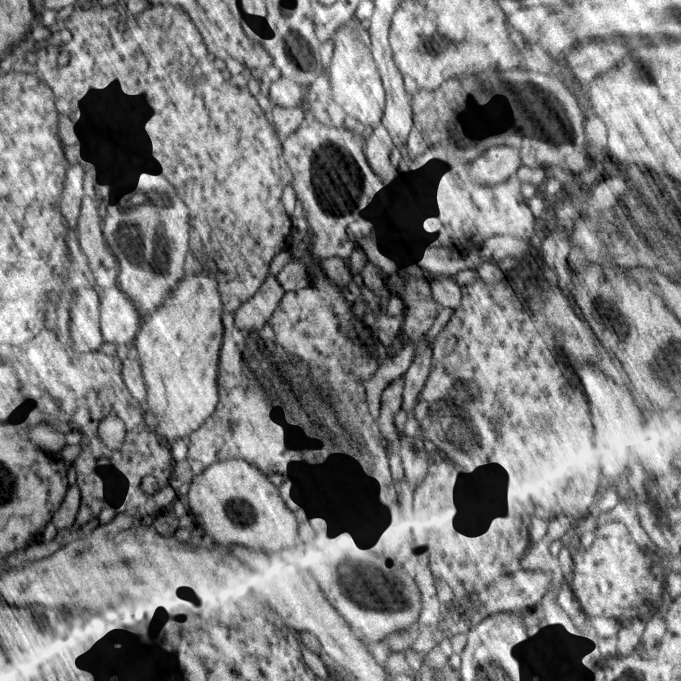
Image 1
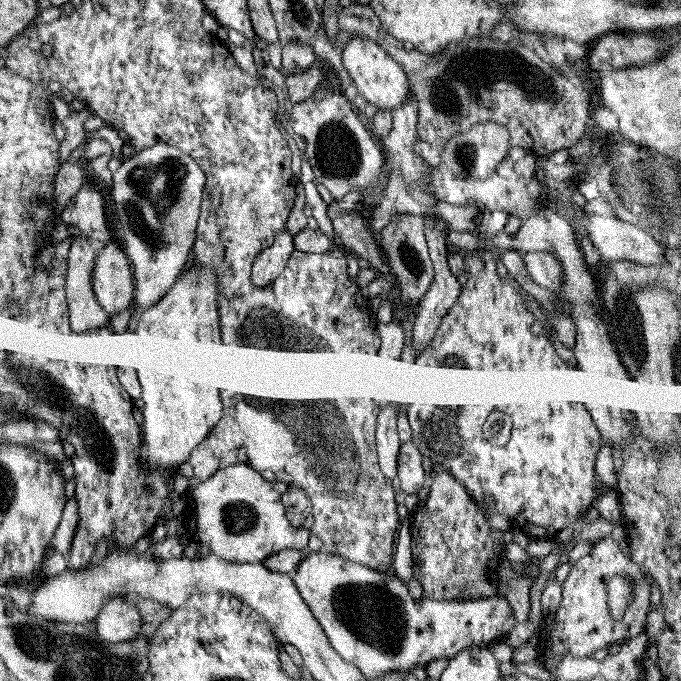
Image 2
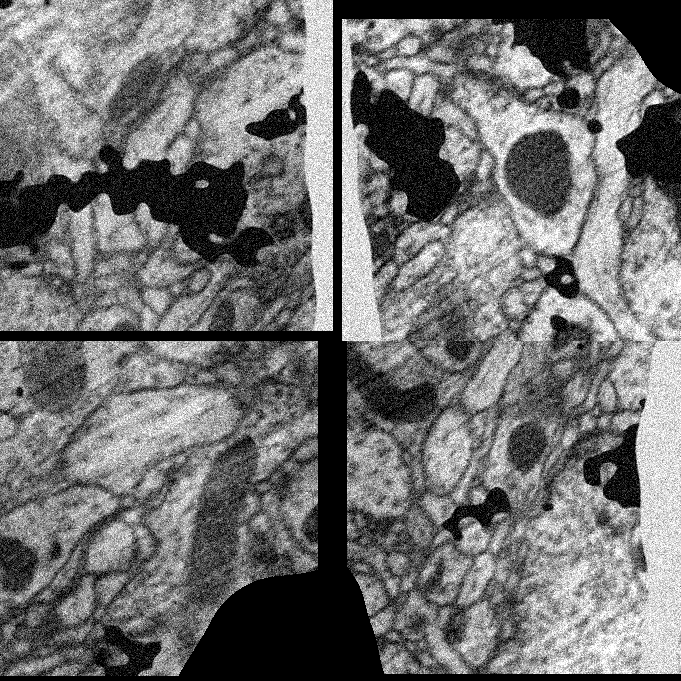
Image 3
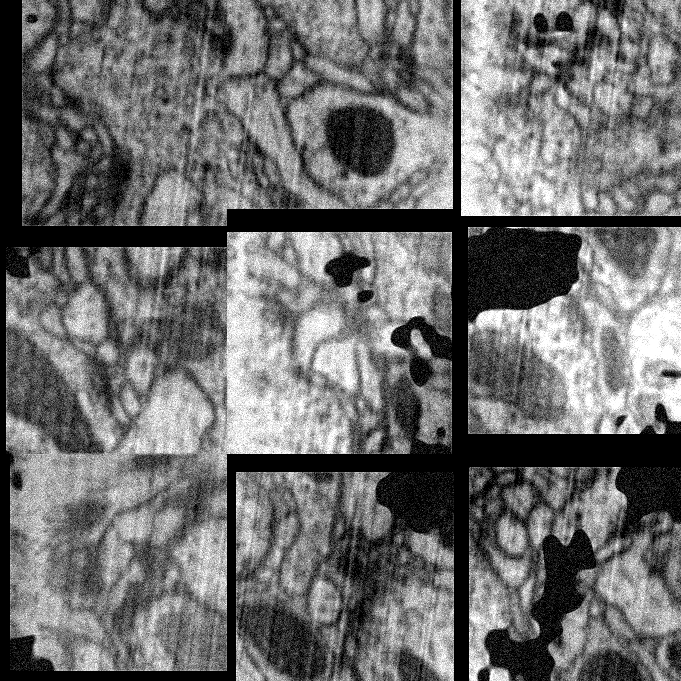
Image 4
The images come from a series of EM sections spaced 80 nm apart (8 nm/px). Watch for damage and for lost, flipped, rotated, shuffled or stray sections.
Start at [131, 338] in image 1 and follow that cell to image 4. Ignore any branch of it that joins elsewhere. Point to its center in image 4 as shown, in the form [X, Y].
[86, 317]

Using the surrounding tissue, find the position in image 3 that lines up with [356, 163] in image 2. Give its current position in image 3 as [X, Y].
[522, 416]

